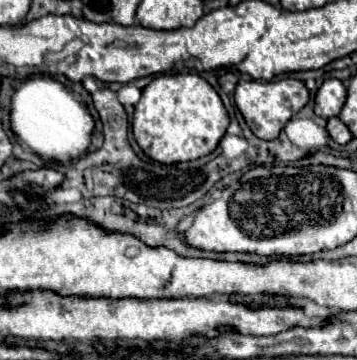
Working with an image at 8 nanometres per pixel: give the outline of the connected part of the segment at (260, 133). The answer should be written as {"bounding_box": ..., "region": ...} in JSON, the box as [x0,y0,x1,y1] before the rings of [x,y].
{"bounding_box":[235,78,309,140],"region":[[[279,78],[271,82],[259,82],[259,80],[247,80],[239,82],[235,90],[235,104],[239,112],[243,114],[247,126],[251,132],[261,138],[261,140],[275,140],[287,120],[297,114],[309,100],[309,90],[305,88],[303,82],[295,78]]]}

